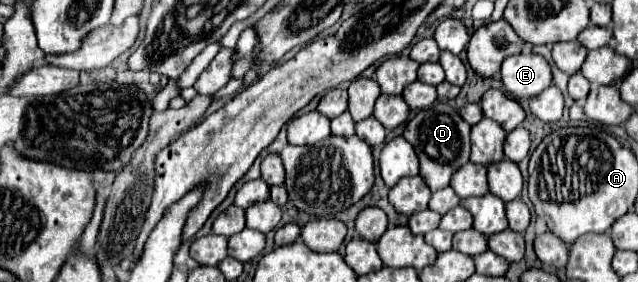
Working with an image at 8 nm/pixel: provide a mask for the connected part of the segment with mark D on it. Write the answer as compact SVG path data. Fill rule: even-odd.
M436 101L432 107L418 111L406 125L404 137L416 149L416 155L420 159L420 177L428 183L430 191L448 187L458 167L470 161L470 125L448 101Z

